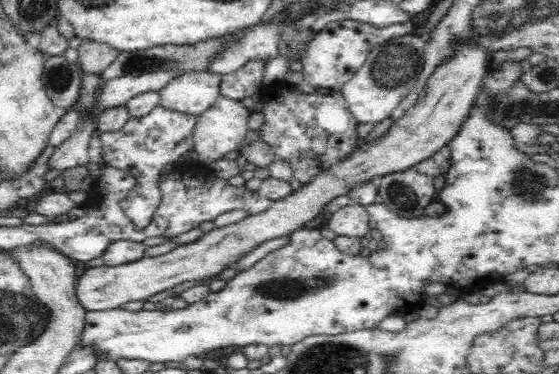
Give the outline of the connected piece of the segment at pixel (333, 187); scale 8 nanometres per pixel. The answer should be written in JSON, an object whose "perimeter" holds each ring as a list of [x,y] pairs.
{"perimeter":[[[459,42],[454,45],[454,56],[442,61],[428,79],[418,101],[397,119],[387,131],[374,141],[359,146],[344,160],[336,162],[331,168],[311,179],[301,188],[282,199],[275,200],[271,206],[256,215],[248,214],[244,219],[213,228],[204,232],[193,242],[180,244],[175,249],[155,257],[142,257],[138,261],[116,265],[106,264],[89,267],[83,275],[76,278],[75,295],[86,311],[102,311],[120,308],[129,301],[146,300],[157,293],[174,288],[192,279],[208,279],[226,269],[226,265],[238,261],[244,253],[256,247],[260,241],[274,237],[291,235],[292,231],[302,228],[304,223],[316,218],[326,203],[334,197],[347,193],[360,183],[378,179],[380,175],[404,171],[431,157],[458,134],[460,125],[468,117],[472,103],[479,93],[481,82],[489,69],[490,51],[472,42]]]}

